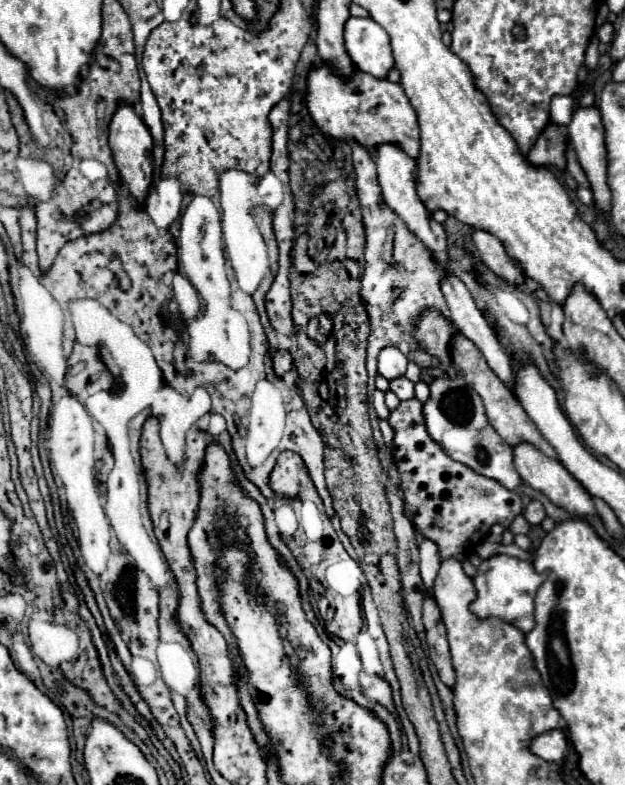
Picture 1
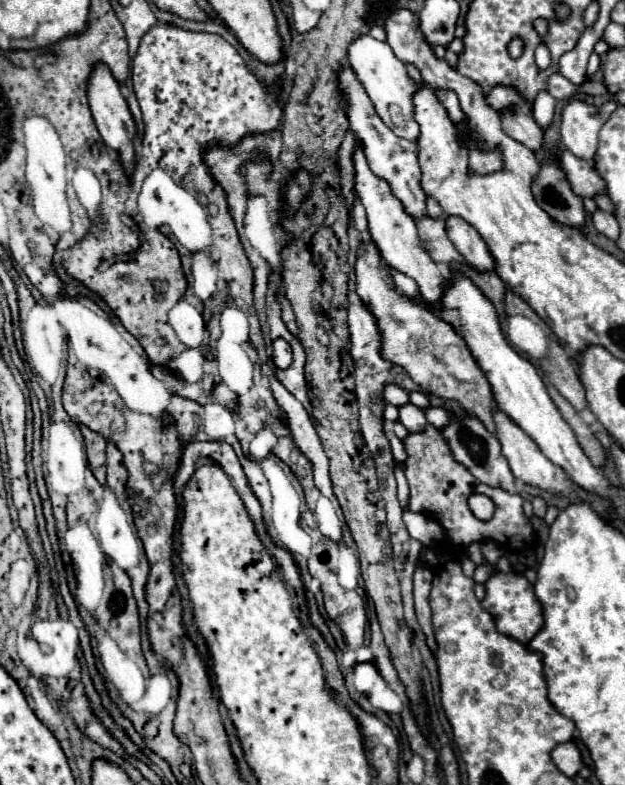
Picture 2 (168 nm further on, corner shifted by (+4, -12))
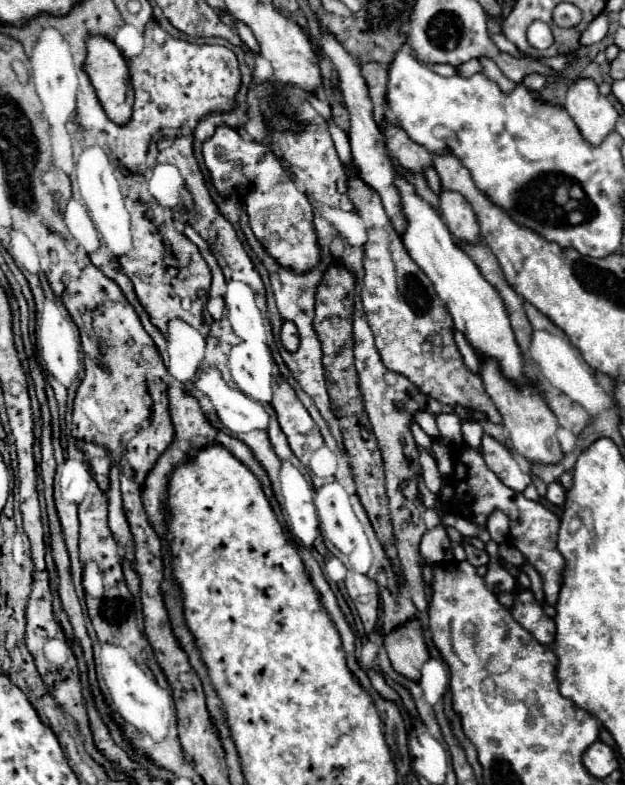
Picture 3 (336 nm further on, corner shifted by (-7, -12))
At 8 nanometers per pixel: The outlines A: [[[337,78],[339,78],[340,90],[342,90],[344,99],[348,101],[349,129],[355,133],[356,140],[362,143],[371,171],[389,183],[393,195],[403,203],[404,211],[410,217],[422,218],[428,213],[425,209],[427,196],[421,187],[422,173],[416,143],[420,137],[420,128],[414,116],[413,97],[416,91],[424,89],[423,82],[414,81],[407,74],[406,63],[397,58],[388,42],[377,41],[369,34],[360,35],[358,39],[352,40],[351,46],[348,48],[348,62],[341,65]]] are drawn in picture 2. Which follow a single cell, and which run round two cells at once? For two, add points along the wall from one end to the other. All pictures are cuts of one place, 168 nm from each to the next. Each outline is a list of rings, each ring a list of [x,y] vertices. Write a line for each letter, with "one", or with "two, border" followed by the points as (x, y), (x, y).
A: two, border (347, 63), (363, 86), (363, 90), (370, 98), (378, 116), (397, 135), (415, 142)

